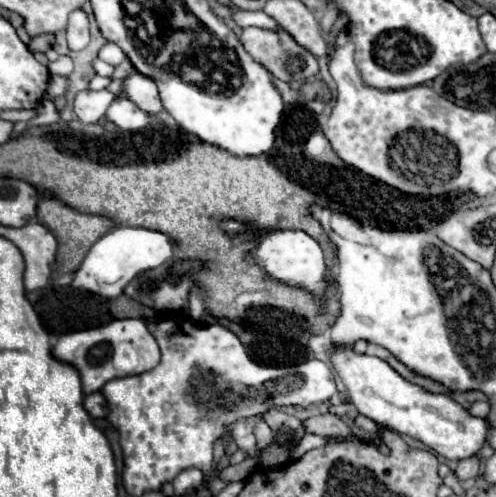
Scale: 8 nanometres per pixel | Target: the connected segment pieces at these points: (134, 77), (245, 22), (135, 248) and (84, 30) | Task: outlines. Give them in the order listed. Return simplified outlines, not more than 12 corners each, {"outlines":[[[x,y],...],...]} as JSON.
{"outlines":[[[138,72],[124,78],[118,96],[144,112],[160,114],[154,80]],[[234,12],[240,26],[280,30],[278,22],[258,12]],[[114,228],[90,248],[74,286],[116,298],[172,258],[162,232]],[[74,10],[68,20],[68,46],[80,52],[90,42],[84,10]]]}

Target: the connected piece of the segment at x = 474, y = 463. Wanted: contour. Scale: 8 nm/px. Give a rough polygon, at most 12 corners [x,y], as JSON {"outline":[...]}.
{"outline":[[478,458],[460,460],[454,470],[458,480],[478,476]]}

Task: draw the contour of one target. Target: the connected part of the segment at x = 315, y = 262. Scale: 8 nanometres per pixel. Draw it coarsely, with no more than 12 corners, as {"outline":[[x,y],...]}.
{"outline":[[300,230],[262,232],[246,260],[322,302],[322,248]]}

